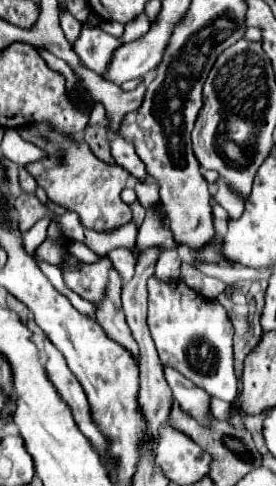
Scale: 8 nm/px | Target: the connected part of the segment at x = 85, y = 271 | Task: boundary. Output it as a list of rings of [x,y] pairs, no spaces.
[[[100,256],[94,264],[80,262],[80,268],[74,272],[62,272],[66,288],[76,292],[88,302],[100,302],[104,298],[104,288],[108,284],[108,272],[112,270],[112,262],[108,256]]]

